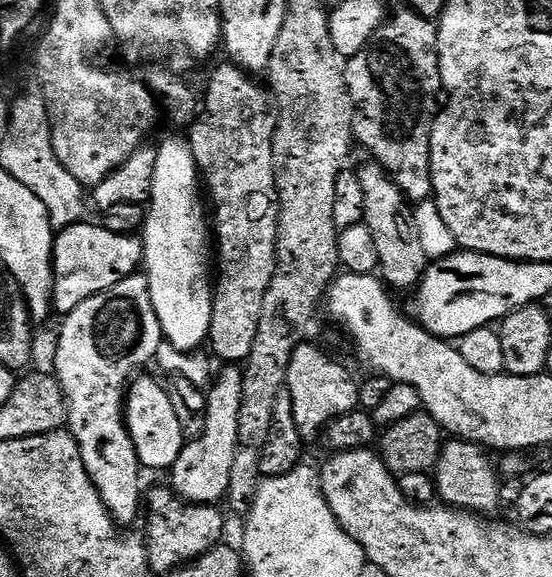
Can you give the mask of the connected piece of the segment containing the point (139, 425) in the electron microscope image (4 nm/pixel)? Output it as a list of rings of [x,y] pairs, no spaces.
[[[147,373],[140,374],[127,388],[125,418],[127,431],[137,449],[140,468],[152,467],[155,471],[163,472],[170,469],[177,461],[185,440],[166,386],[150,379]]]

